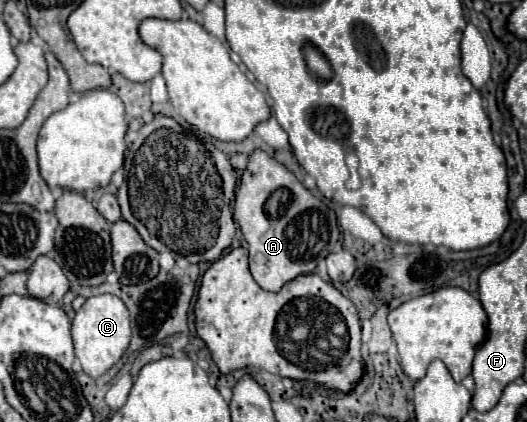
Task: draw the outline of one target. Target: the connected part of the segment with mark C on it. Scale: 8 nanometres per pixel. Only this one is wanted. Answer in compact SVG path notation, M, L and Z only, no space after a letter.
M112 294L88 298L72 318L72 340L74 340L74 354L80 360L82 370L92 378L102 376L122 358L122 354L130 344L130 316L124 302Z

